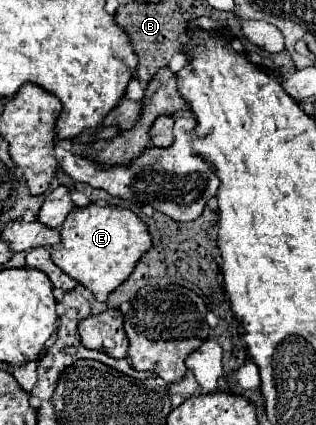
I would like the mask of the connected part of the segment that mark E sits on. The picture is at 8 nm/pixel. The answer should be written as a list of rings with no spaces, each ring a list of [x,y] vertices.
[[[93,203],[69,213],[61,225],[61,243],[51,247],[51,259],[61,271],[83,283],[97,301],[105,301],[107,295],[131,275],[135,263],[149,247],[151,235],[147,225],[133,211],[121,207],[99,207]]]

